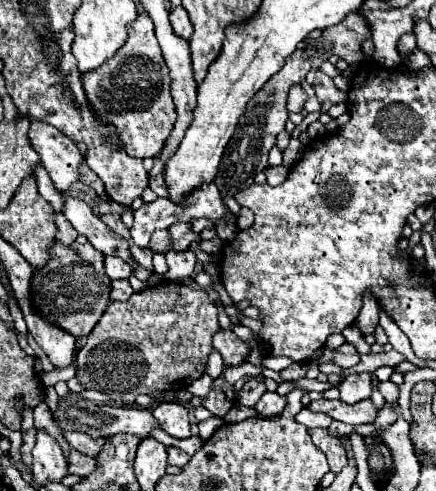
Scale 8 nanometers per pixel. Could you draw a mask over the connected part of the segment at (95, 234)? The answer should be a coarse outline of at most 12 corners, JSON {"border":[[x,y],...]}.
{"border":[[63,197],[63,215],[103,255],[137,269],[129,243],[107,229],[89,205]]}

